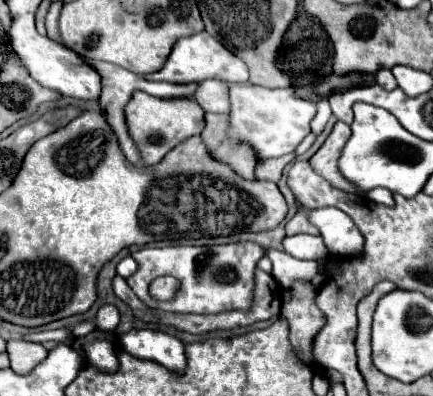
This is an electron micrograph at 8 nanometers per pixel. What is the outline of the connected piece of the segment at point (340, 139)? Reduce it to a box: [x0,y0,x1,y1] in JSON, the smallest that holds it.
[310,121,364,195]

